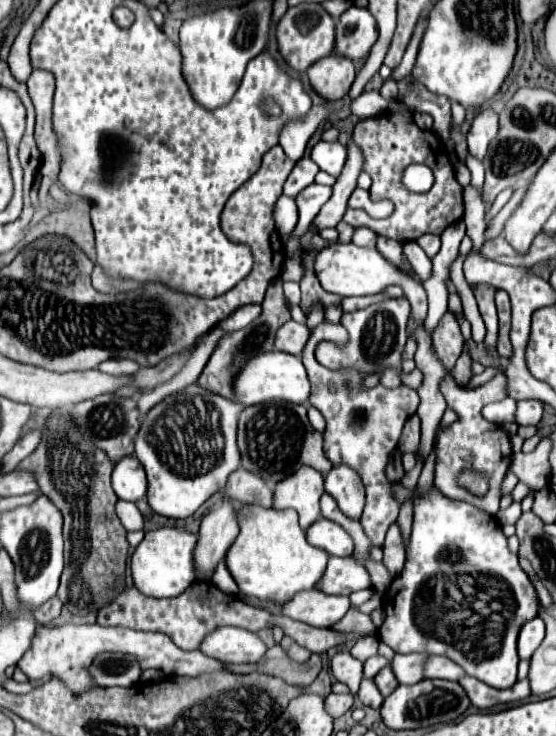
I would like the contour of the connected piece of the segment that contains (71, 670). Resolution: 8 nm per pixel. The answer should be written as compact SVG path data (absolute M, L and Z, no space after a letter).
M38 624L38 630L34 632L34 642L30 644L30 650L18 660L18 668L34 682L46 680L46 678L58 678L64 682L66 688L70 688L72 694L82 694L86 690L94 690L96 682L90 678L90 662L102 652L130 652L140 658L144 668L158 668L166 674L174 676L198 676L204 672L222 670L222 664L214 658L204 656L200 650L186 652L174 646L174 642L160 632L138 632L130 628L110 628L110 626L98 626L98 624L86 624L86 626L74 626L74 624L62 624L62 626L42 626Z

